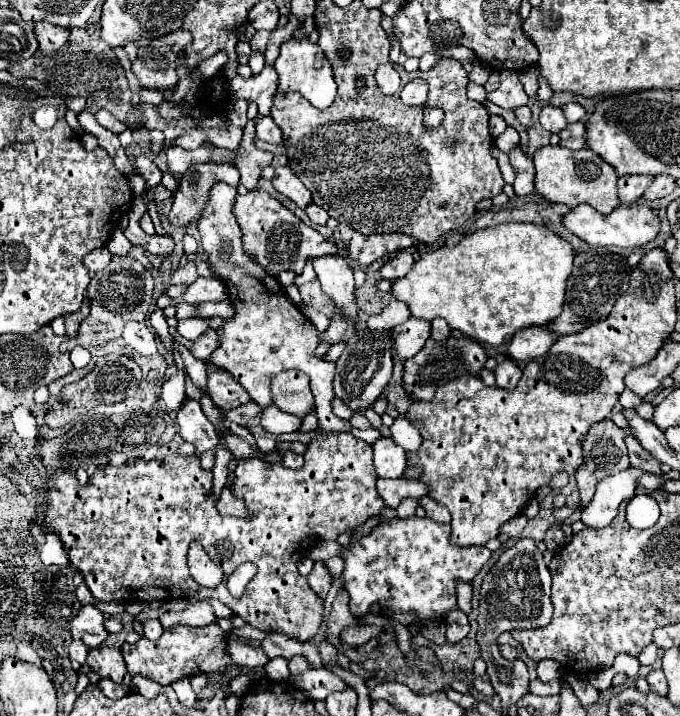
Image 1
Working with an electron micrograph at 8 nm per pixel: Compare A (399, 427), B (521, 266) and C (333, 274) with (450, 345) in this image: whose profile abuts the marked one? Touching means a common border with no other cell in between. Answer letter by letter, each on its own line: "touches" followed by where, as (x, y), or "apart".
A: apart
B: touches (474, 340)
C: apart

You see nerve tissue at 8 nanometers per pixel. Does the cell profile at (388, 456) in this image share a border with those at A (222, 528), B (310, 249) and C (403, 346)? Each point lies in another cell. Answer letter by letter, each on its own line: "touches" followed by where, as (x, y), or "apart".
A: touches (373, 462)
B: apart
C: apart

